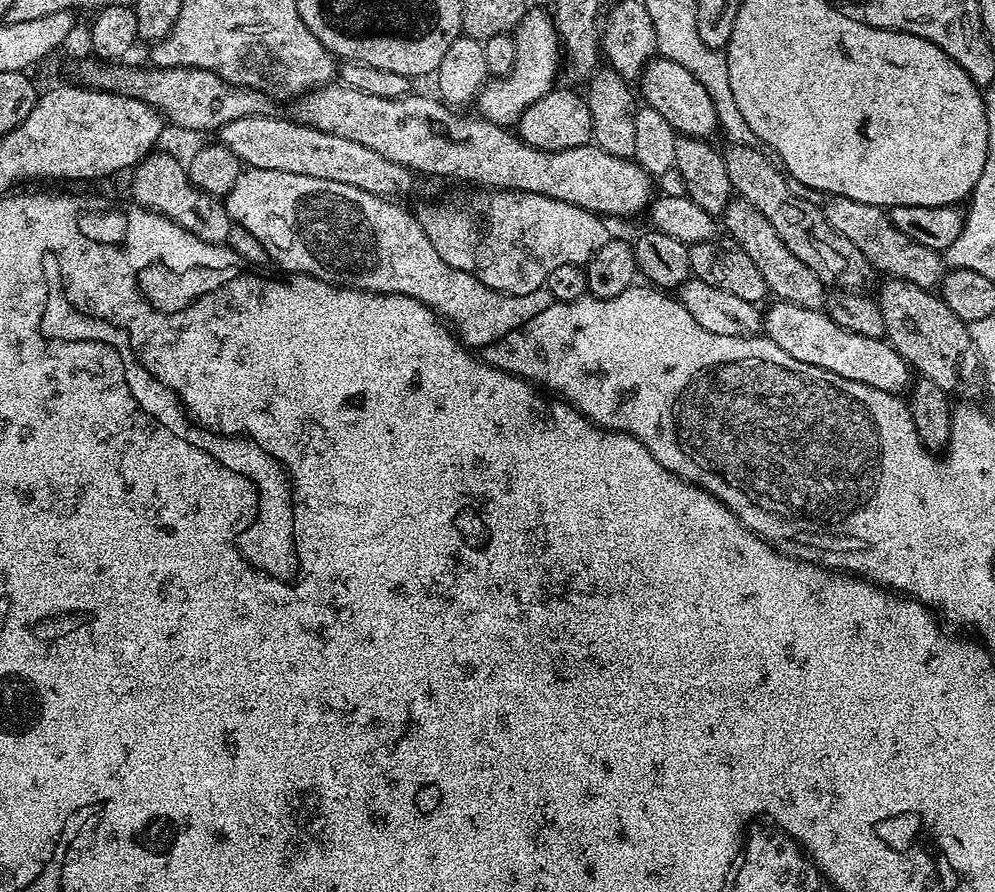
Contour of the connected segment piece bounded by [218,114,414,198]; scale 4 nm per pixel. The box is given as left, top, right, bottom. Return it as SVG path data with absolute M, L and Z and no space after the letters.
M271 114L238 118L234 122L226 122L226 126L218 129L218 140L230 150L234 150L241 165L262 170L286 170L286 174L306 174L306 178L326 178L326 182L346 182L346 186L358 186L358 190L367 190L375 196L396 198L399 192L410 191L414 180L414 173L409 168L404 168L390 158L382 158L382 154L374 154L374 150L362 146L362 142L338 138L338 134L323 132L292 118L283 120L282 117Z

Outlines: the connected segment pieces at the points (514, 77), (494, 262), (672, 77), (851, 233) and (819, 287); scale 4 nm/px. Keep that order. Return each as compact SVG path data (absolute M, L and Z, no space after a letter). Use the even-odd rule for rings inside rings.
M529 10L520 20L520 25L514 30L516 38L516 57L514 66L508 76L492 78L480 89L474 100L480 107L479 115L491 124L512 126L519 121L520 115L538 98L551 92L557 83L556 71L562 68L562 49L560 35L551 15L544 12Z
M476 190L465 204L428 204L418 219L430 246L438 250L438 258L482 282L490 290L505 292L508 296L530 294L530 290L544 287L546 278L558 266L567 264L587 265L590 258L610 238L603 219L594 212L579 208L576 204L555 200L533 192L511 190Z
M657 55L640 73L638 92L642 100L644 95L643 103L658 110L658 114L662 114L662 118L666 118L666 122L670 122L681 136L708 138L712 131L717 131L720 119L714 110L714 102L710 102L710 94L706 94L706 86L702 86L690 70L678 66L678 62L670 62L665 56Z
M831 197L823 205L826 222L838 234L850 238L858 250L867 258L869 264L877 273L885 272L885 277L893 280L905 280L919 288L935 289L944 279L946 265L941 253L934 251L930 246L921 246L914 242L914 238L906 238L898 226L888 216L885 209L867 204L866 202L854 202L854 198Z
M732 198L723 210L722 228L723 231L724 228L728 231L725 233L746 252L754 265L758 266L758 271L764 277L769 293L776 300L794 302L798 306L807 308L823 309L825 307L825 284L818 278L818 274L814 274L814 270L810 270L810 266L806 266L806 262L802 262L802 258L790 254L790 246L786 246L782 238L778 238L778 230L774 230L774 226L766 222L762 210L754 210L750 202Z

